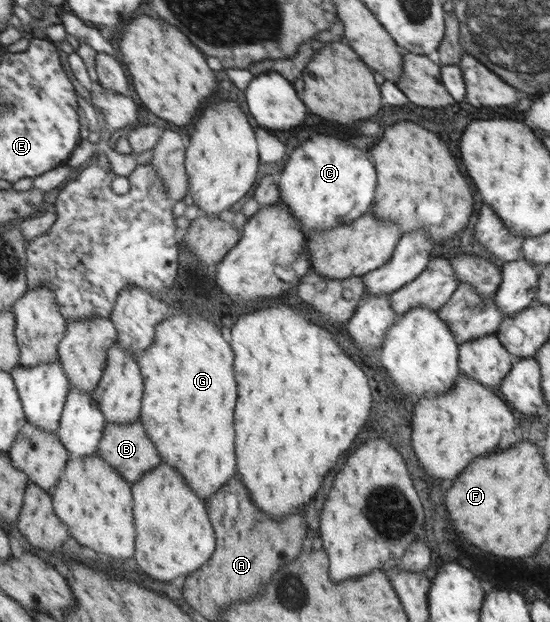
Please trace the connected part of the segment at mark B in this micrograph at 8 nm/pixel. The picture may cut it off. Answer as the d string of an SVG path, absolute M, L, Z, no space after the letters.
M140 422L106 425L97 455L113 466L130 484L134 484L142 472L154 468L160 462Z

